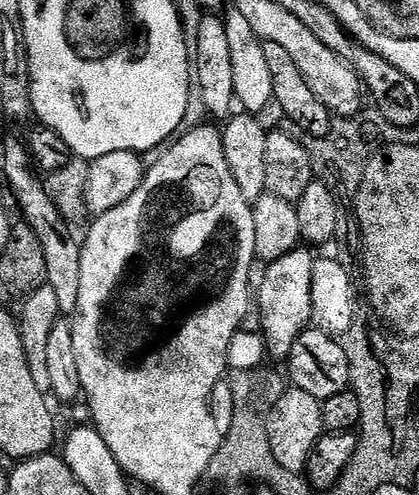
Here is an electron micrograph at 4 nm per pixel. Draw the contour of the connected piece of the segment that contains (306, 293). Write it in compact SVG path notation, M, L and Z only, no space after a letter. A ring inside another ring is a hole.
M297 246L292 252L286 253L264 268L264 277L260 280L260 325L259 331L264 337L264 347L267 355L280 362L287 361L290 350L294 350L294 342L313 323L312 319L312 266L314 256L308 253L309 249Z

